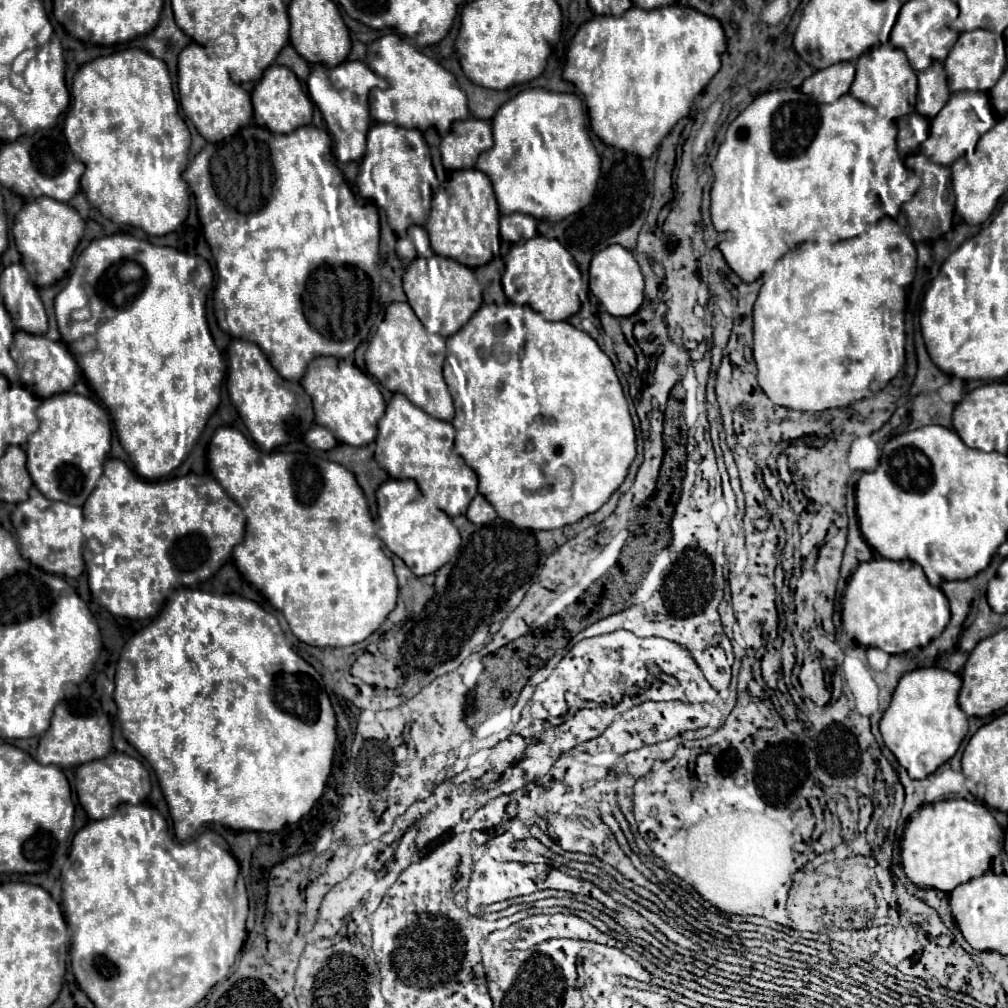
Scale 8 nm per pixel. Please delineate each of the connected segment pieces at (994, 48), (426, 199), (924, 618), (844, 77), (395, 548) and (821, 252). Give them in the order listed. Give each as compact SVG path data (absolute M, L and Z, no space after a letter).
M976 29L976 31L964 31L960 33L958 41L950 49L944 69L948 88L952 93L954 91L990 91L996 85L996 79L1004 73L1007 67L1006 46L1002 35Z
M374 123L368 131L368 149L360 163L356 185L364 199L372 199L376 207L386 211L388 225L398 237L406 237L406 229L412 226L412 220L413 225L424 225L431 207L431 187L439 187L439 181L422 133L392 123Z
M876 557L852 573L842 599L844 633L864 645L898 655L914 647L924 647L936 639L950 621L946 595L930 585L922 567L914 561L894 561Z
M850 61L836 63L832 67L814 71L814 75L802 83L800 91L814 97L820 103L834 103L836 99L840 99L850 91L854 75L856 75L854 63Z
M412 479L384 481L376 491L376 499L380 521L378 537L394 555L398 555L408 565L414 575L430 575L458 553L460 533L454 527L452 519L440 511L432 499L426 499Z
M884 217L874 227L870 227L866 233L854 237L854 239L842 239L842 241L818 241L816 237L806 239L804 243L796 243L788 253L784 253L776 265L770 269L770 273L762 273L759 279L762 281L762 289L758 293L758 299L753 307L753 359L758 367L758 383L762 391L768 395L768 399L776 405L798 409L798 411L824 411L830 407L848 407L854 401L860 401L864 397L870 397L878 393L890 379L896 377L896 373L904 367L906 362L906 334L905 313L907 298L912 288L912 279L916 272L916 247L910 241L910 237L896 225L894 219Z

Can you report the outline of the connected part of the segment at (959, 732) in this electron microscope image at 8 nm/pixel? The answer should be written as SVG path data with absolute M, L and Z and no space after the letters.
M940 667L914 669L898 681L890 707L880 719L880 733L886 747L912 779L924 779L948 761L968 733L968 717L958 705L962 679Z

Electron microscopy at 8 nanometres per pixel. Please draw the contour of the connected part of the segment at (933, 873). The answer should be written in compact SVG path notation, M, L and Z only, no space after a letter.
M946 799L922 805L912 817L902 837L902 867L906 877L918 887L950 893L954 887L984 875L992 859L1000 853L1002 829L986 805L966 799Z

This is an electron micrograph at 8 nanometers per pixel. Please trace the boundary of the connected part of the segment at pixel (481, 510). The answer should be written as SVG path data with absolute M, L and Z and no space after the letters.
M476 495L466 511L466 517L476 523L476 525L486 525L486 523L492 523L496 519L496 511L494 507L486 501L484 495Z

